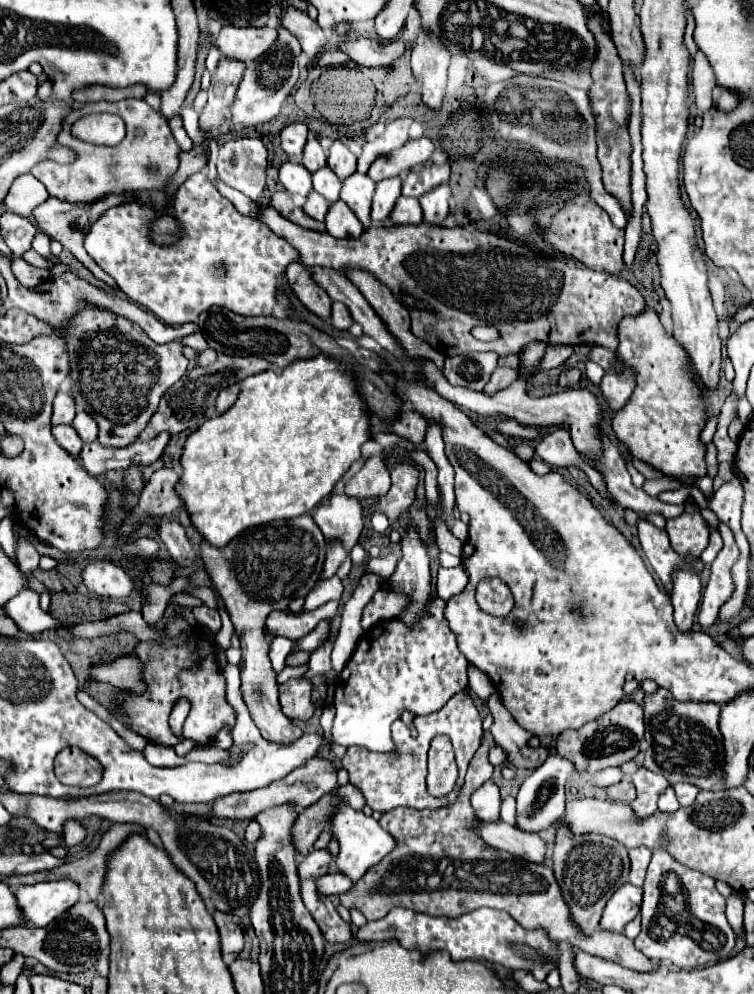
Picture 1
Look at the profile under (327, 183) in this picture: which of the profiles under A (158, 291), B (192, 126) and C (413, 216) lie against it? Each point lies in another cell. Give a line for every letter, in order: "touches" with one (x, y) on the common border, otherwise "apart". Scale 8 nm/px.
A: apart
B: apart
C: apart

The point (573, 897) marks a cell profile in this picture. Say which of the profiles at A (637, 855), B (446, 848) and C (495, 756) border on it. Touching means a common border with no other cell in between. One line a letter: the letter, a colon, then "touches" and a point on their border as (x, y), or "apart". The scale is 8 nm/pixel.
A: touches (629, 865)
B: touches (569, 907)
C: apart

